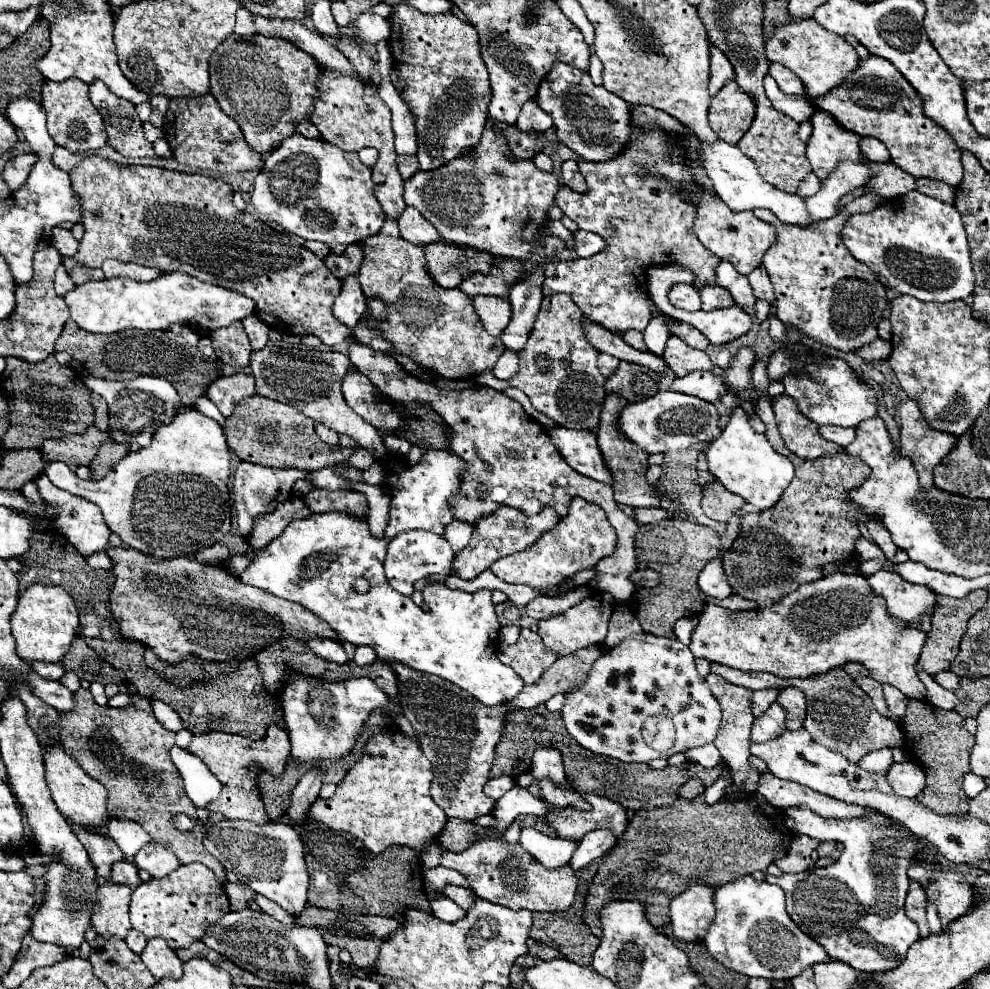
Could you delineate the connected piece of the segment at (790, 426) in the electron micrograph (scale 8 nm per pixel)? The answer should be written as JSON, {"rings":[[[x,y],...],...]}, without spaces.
{"rings":[[[786,395],[774,397],[772,407],[774,407],[778,429],[786,447],[798,457],[814,459],[826,453],[840,451],[840,445],[830,443],[818,435],[818,427],[806,417],[802,417],[802,413],[798,411],[796,403],[790,397]]]}

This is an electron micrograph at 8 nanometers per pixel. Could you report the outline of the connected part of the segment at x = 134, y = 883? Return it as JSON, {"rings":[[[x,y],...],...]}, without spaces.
{"rings":[[[118,861],[116,865],[112,865],[110,877],[114,883],[122,883],[122,885],[130,885],[130,887],[138,887],[142,883],[138,877],[138,867],[130,861]]]}

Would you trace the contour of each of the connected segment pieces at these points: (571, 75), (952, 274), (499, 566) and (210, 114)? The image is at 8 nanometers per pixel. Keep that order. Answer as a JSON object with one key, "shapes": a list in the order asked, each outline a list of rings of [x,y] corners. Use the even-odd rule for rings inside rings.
{"shapes":[[[[556,63],[542,81],[536,103],[554,119],[556,137],[586,161],[610,161],[630,143],[630,107],[618,95],[594,85],[588,73],[566,63]]],[[[912,191],[886,201],[872,213],[850,215],[840,235],[854,259],[866,263],[884,287],[902,295],[948,303],[966,299],[974,291],[966,231],[954,205]]],[[[576,497],[570,503],[568,515],[560,523],[556,523],[548,533],[544,533],[544,537],[540,537],[530,549],[502,557],[490,567],[490,571],[496,573],[496,577],[500,577],[506,583],[532,585],[532,589],[540,589],[540,593],[550,593],[552,589],[558,589],[566,579],[574,577],[578,571],[592,569],[600,559],[608,557],[614,549],[616,531],[608,523],[604,509]]],[[[210,93],[200,97],[170,99],[164,127],[168,133],[166,141],[174,151],[174,159],[182,165],[216,173],[244,173],[260,163],[260,153],[248,147],[238,123],[220,109],[218,101]]]]}

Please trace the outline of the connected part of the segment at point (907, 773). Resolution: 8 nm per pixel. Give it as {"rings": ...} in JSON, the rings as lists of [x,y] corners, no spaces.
{"rings":[[[912,761],[892,765],[886,777],[892,783],[892,789],[902,797],[918,797],[926,785],[924,771]]]}

